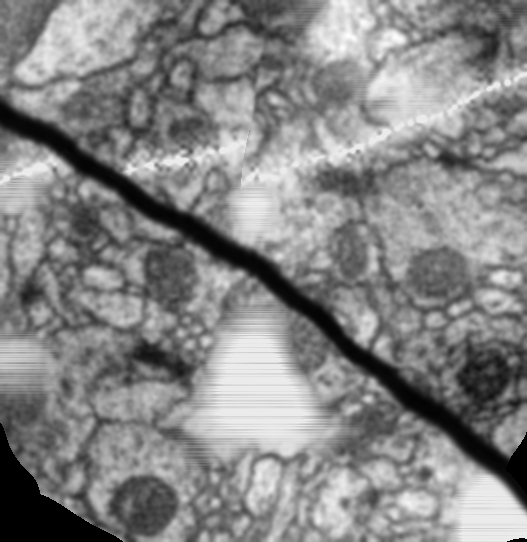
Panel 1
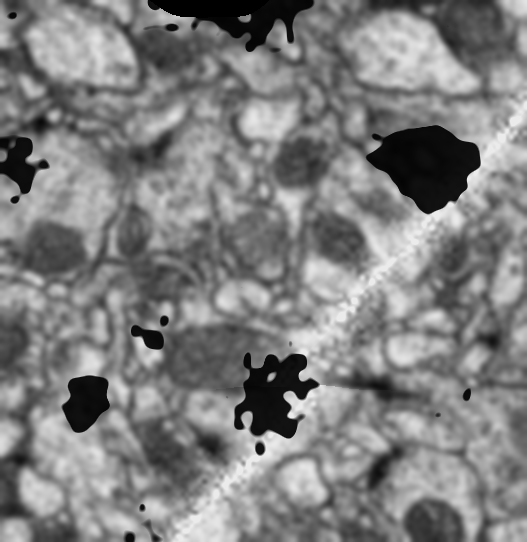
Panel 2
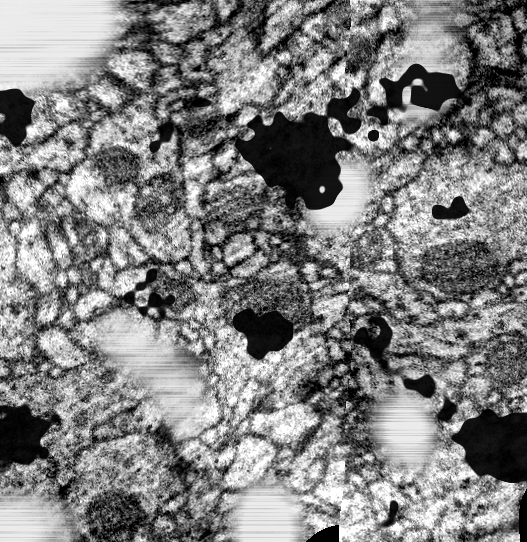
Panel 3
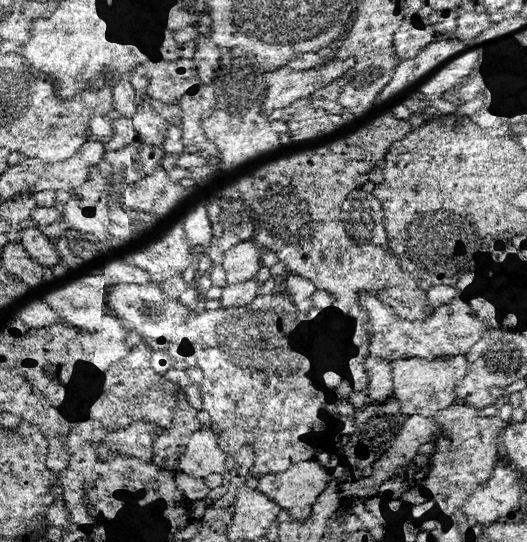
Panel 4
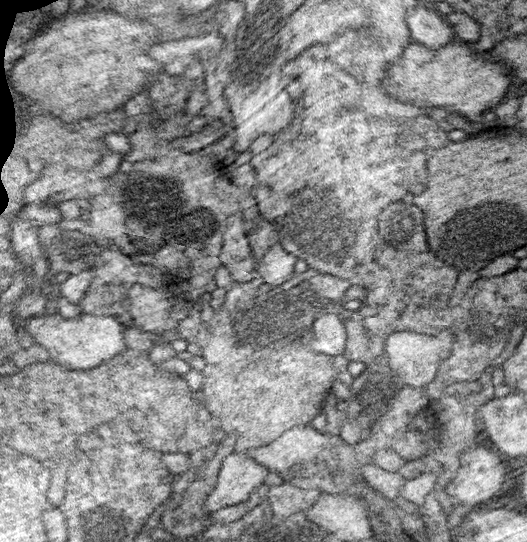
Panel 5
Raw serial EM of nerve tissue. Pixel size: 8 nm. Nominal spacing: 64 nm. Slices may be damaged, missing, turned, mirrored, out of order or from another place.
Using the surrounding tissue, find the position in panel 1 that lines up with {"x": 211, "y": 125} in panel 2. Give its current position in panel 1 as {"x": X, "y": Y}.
{"x": 291, "y": 144}

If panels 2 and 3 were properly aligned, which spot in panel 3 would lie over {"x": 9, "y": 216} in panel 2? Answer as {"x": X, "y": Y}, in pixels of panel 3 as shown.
{"x": 507, "y": 237}

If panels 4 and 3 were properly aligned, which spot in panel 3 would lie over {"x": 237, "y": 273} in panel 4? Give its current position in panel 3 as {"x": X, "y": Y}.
{"x": 238, "y": 253}

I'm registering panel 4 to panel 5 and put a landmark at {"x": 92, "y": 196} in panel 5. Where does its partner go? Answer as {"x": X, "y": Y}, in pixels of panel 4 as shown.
{"x": 70, "y": 184}

